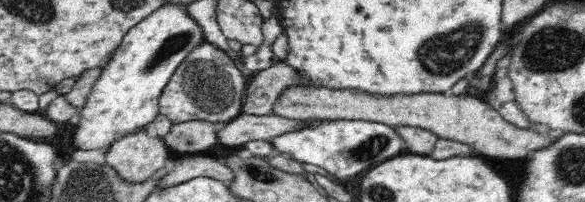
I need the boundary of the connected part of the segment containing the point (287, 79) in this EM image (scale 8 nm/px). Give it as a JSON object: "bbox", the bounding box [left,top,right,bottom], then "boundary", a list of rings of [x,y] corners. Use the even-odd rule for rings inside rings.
{"bbox":[242,60,311,115],"boundary":[[[278,60],[274,66],[258,71],[249,78],[245,95],[242,97],[242,113],[269,115],[282,89],[305,83],[311,83],[311,76],[305,76],[287,62]]]}

